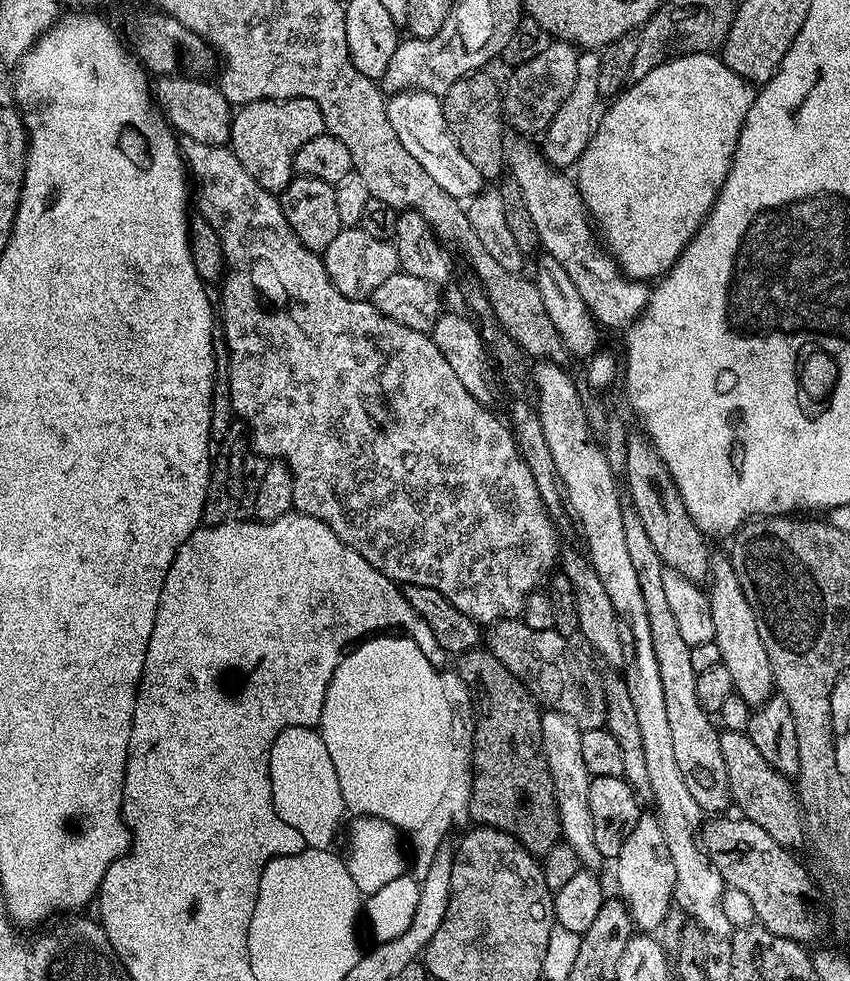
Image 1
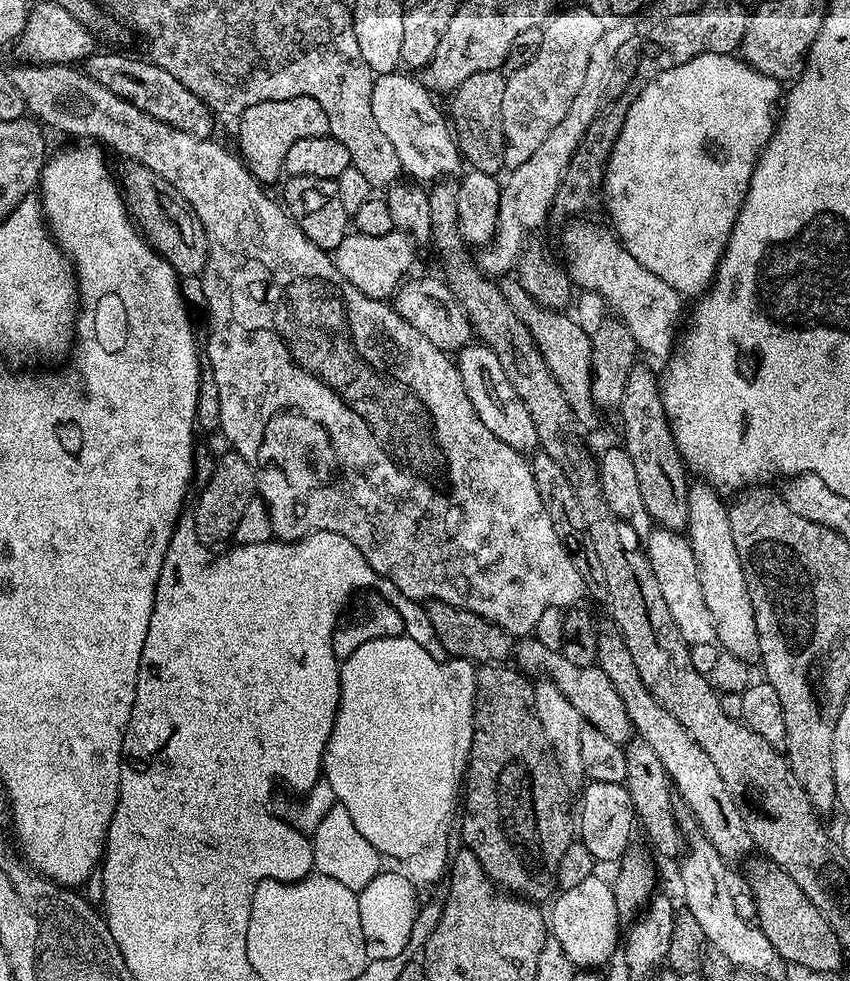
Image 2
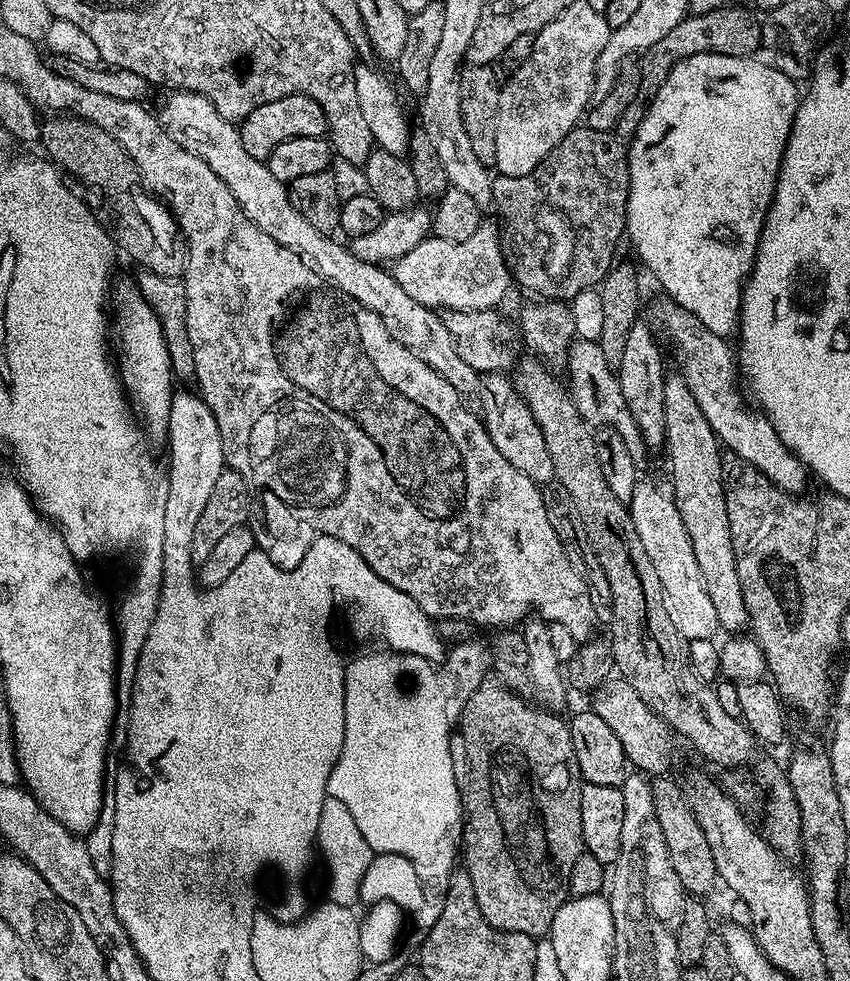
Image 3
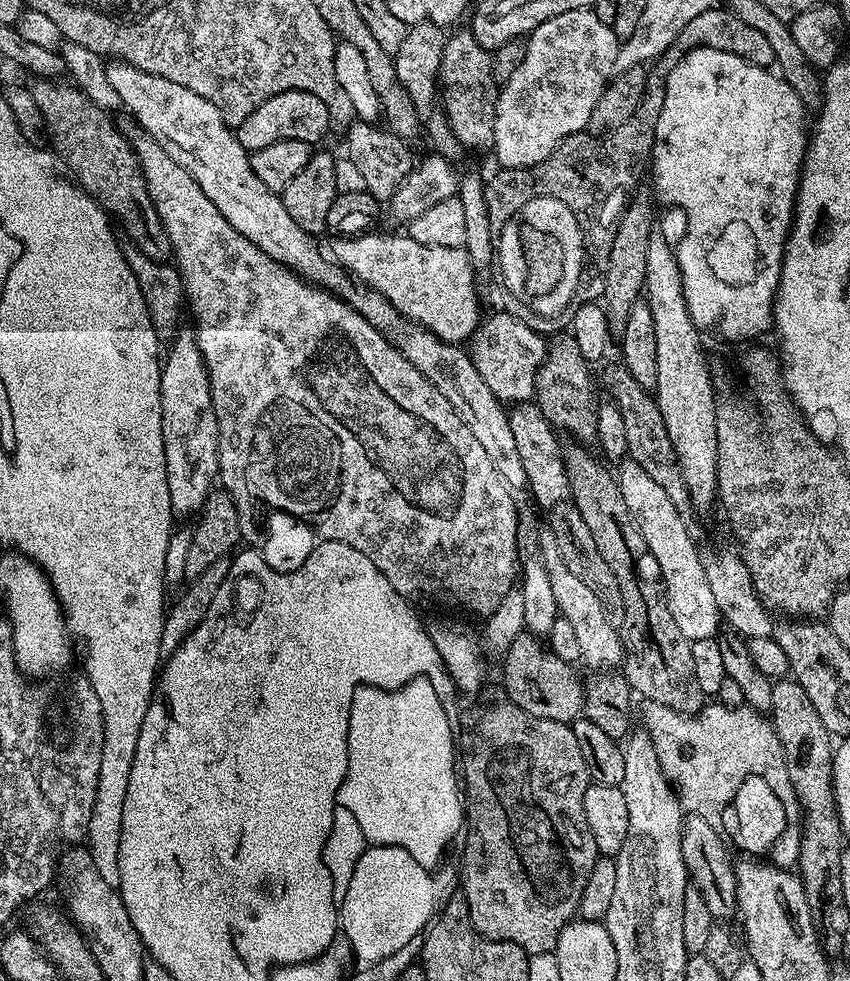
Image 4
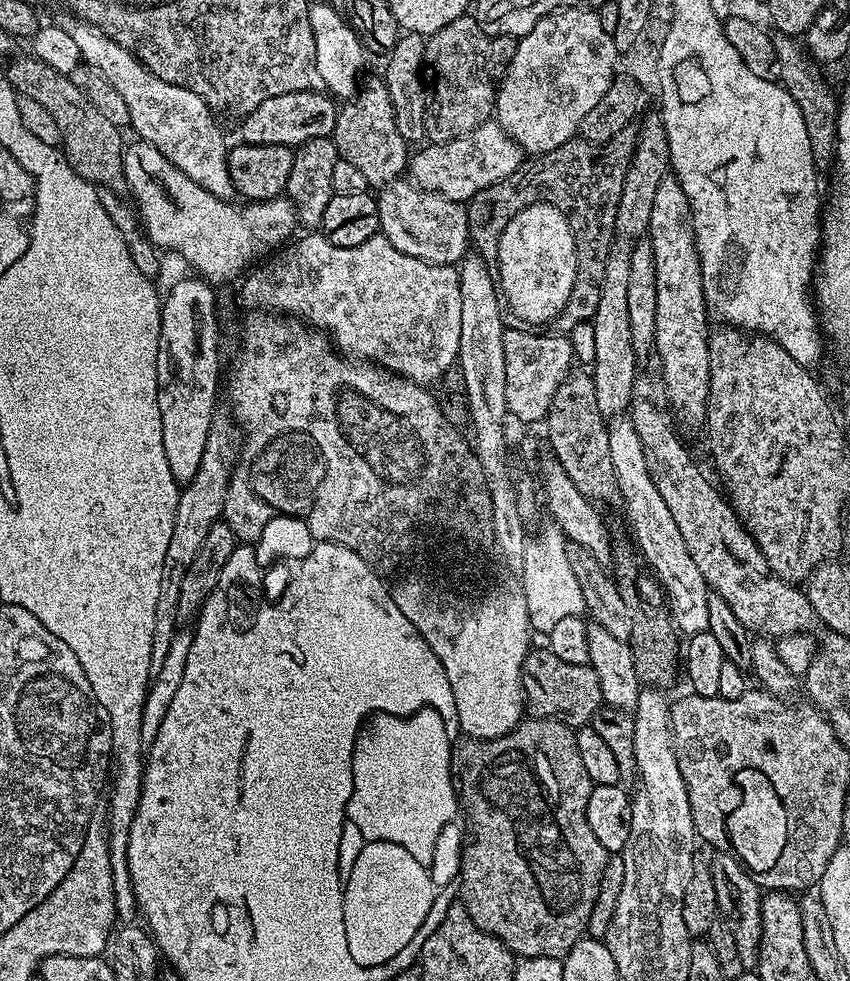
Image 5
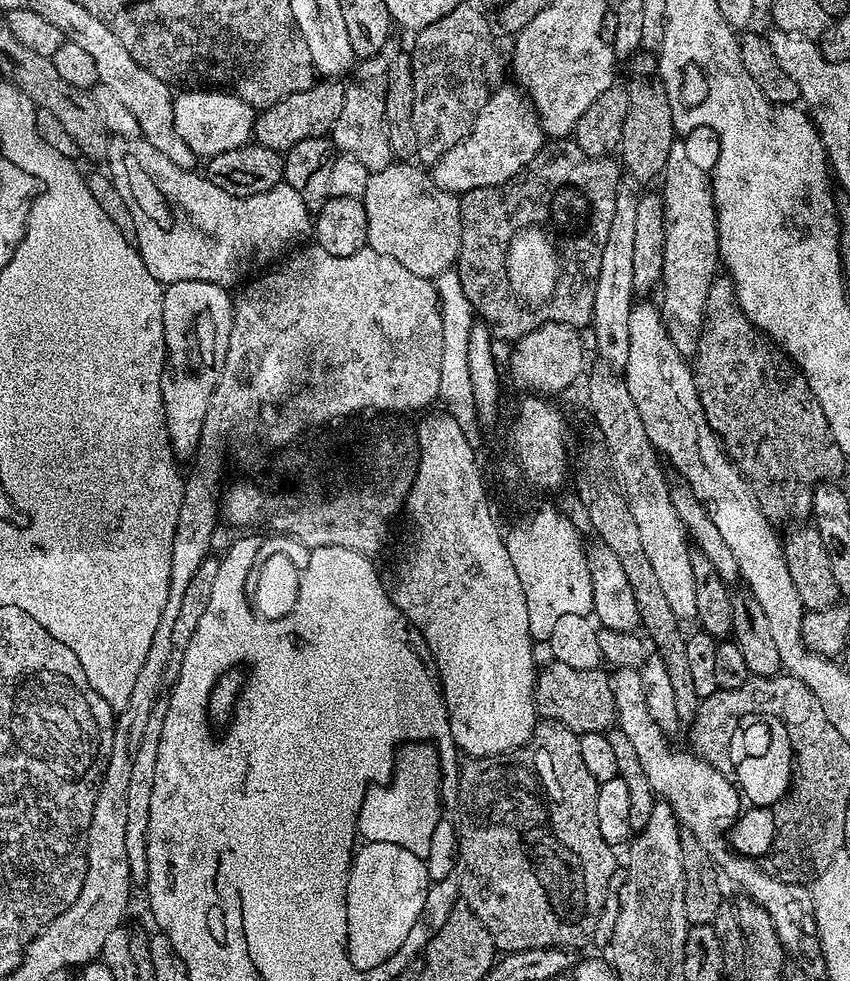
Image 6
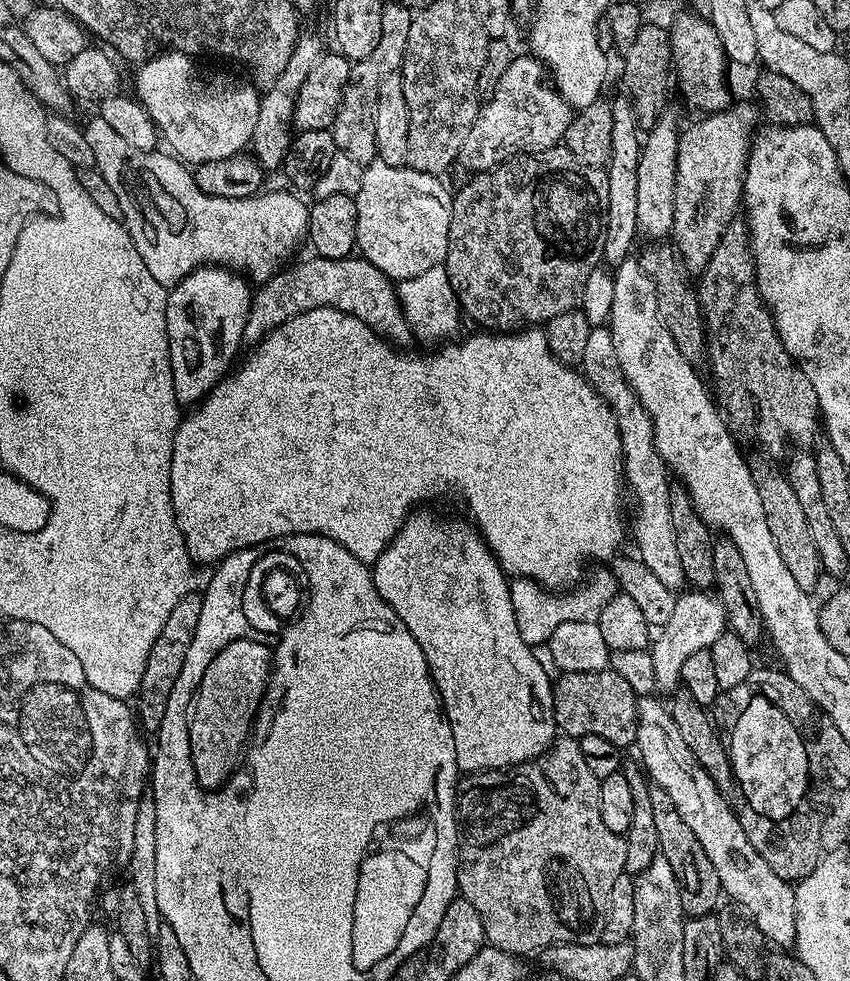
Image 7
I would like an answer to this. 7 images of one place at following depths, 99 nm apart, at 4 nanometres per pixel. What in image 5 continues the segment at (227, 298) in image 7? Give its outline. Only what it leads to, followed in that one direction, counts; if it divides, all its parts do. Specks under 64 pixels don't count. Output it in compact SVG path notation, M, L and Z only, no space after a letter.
M192 278L196 280L180 280L172 289L163 297L162 310L161 310L161 338L160 338L160 349L158 350L158 410L162 410L162 446L166 446L166 462L170 462L170 474L174 474L174 478L177 482L187 482L194 478L194 474L198 474L198 466L202 466L202 452L206 450L206 438L210 434L210 422L212 421L212 415L216 412L218 407L218 401L216 401L216 383L221 383L222 380L222 368L220 372L220 320L216 317L216 296L212 293L213 285L205 282L200 278Z

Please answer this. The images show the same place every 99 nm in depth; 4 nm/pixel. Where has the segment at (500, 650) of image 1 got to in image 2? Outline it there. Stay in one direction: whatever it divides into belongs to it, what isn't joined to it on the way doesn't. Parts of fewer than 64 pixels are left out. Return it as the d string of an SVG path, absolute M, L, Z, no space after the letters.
M535 638L521 639L515 645L514 664L519 671L529 677L554 682L554 686L558 686L558 690L562 690L562 694L570 698L574 710L578 710L585 724L592 724L598 730L610 733L614 742L619 744L627 745L628 741L633 739L634 729L626 714L626 706L622 698L616 696L610 678L606 678L606 674L600 667L579 668L572 662L568 662L560 652L552 652L546 646L542 646L542 642L538 642Z

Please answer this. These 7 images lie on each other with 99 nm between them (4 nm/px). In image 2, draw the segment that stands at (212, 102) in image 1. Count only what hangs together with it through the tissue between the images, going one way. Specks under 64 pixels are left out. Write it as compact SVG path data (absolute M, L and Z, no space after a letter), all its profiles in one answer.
M93 51L86 61L86 74L98 82L100 88L110 90L114 95L128 100L138 110L158 118L158 122L166 122L183 132L189 132L195 136L211 137L212 119L214 113L208 104L194 94L194 90L186 90L174 74L162 70L162 66L152 63L147 58L139 60L136 56L123 56L120 52Z

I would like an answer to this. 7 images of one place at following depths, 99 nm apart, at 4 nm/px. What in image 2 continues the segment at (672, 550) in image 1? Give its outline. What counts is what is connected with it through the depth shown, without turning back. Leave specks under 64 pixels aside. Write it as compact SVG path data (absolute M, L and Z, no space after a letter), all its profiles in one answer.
M637 362L626 378L625 393L618 407L619 414L624 423L622 446L630 454L630 462L634 462L638 487L642 490L642 502L646 502L646 510L653 525L668 528L671 532L687 529L690 476L672 438L670 421L666 418L660 398L657 373L655 376L644 362Z

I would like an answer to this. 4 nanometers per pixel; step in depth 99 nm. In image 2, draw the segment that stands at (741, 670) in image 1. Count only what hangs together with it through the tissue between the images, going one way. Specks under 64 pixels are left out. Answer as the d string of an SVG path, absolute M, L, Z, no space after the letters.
M692 482L688 486L688 526L686 535L692 547L694 562L698 566L698 582L702 582L702 598L706 598L706 606L714 617L716 644L739 660L751 661L759 653L758 626L754 622L754 606L750 602L750 594L746 590L746 574L742 574L742 562L738 558L738 546L734 546L734 530L728 517L729 505L723 504L721 493L703 482Z

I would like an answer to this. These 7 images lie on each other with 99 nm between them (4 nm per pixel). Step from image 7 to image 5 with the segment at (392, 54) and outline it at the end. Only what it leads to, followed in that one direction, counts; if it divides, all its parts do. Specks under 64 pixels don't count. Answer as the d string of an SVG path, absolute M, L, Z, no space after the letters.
M365 79L356 95L337 111L334 139L339 159L351 162L365 176L369 189L385 188L405 175L410 144L402 138L402 134L398 134L390 90L383 79Z

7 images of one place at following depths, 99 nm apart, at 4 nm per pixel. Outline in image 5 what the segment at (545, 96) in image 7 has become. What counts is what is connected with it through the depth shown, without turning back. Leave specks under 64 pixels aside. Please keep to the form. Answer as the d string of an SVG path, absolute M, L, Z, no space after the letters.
M495 122L478 126L458 139L440 144L429 143L422 147L424 148L411 155L406 169L407 175L419 188L425 188L428 192L437 192L439 196L461 202L471 200L474 194L478 194L478 190L486 190L486 186L502 182L502 178L510 178L510 174L514 174L514 170L518 170L518 166L526 159L526 153L508 137L506 130L502 130L502 126Z

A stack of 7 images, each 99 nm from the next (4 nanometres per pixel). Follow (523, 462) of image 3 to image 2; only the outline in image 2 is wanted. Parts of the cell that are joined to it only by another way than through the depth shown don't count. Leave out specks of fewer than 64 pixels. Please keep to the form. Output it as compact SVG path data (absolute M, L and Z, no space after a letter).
M476 342L466 348L461 348L454 356L456 369L462 378L462 386L466 386L466 398L470 398L470 406L482 418L486 430L494 434L506 446L523 454L532 454L537 451L540 439L538 430L530 418L530 410L518 398L514 386L510 386L510 378L506 378L506 370L502 370L502 362L498 362L498 354L486 345Z

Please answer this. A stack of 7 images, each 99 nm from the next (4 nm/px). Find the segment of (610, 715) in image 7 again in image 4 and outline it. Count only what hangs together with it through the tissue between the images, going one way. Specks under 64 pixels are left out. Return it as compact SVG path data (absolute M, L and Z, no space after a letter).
M525 630L503 653L504 692L511 703L517 704L534 718L550 718L554 722L571 724L581 719L584 711L585 681L576 677L576 668L562 662L539 636Z

